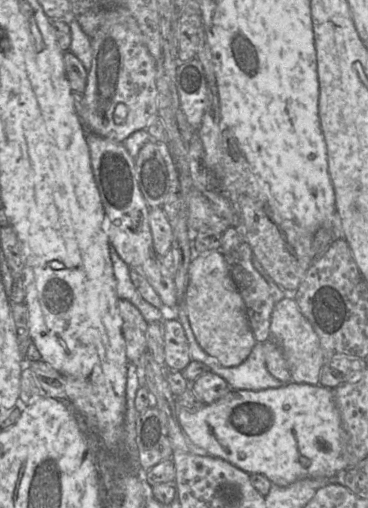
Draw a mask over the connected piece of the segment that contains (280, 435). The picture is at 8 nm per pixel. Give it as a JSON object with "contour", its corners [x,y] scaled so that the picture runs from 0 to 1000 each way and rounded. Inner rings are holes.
{"contour":[[[788,750],[755,764],[704,770],[625,766],[603,783],[533,811],[484,803],[484,827],[505,862],[565,896],[617,907],[677,935],[715,933],[753,957],[783,957],[826,941],[908,941],[946,921],[943,856],[905,772],[870,756]]]}

